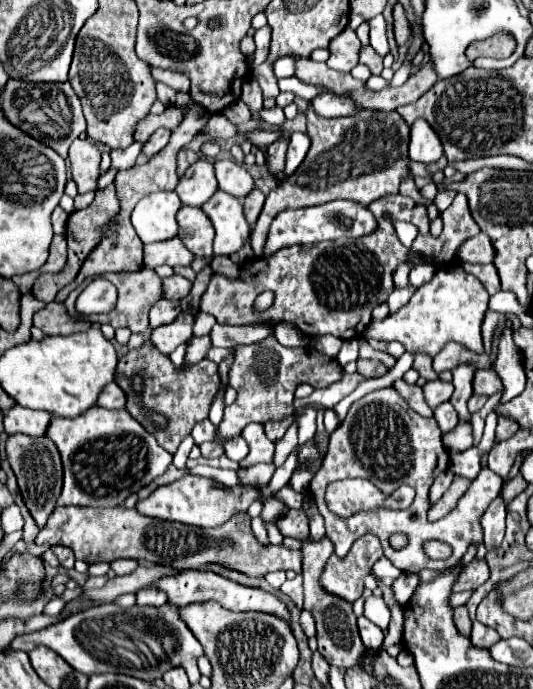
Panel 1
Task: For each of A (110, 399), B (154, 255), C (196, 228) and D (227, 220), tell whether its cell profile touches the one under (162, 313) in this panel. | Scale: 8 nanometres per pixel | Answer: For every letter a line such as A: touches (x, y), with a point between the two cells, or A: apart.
A: apart
B: apart
C: apart
D: apart

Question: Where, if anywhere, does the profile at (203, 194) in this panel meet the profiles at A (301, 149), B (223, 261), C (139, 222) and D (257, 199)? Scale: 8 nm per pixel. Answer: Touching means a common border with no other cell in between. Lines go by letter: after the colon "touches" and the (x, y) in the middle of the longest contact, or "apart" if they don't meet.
A: apart
B: apart
C: touches (178, 197)
D: apart

